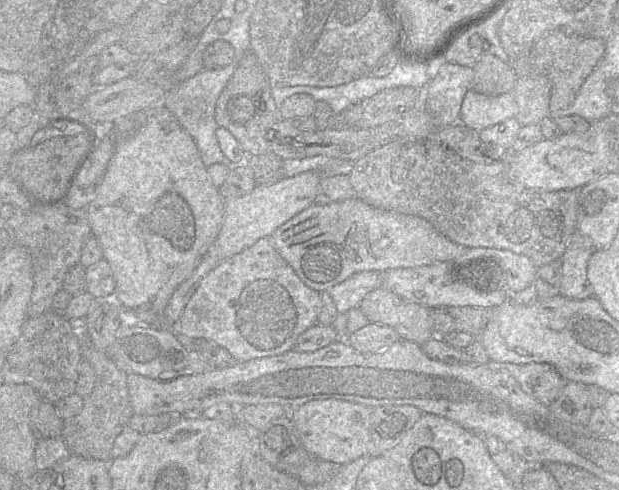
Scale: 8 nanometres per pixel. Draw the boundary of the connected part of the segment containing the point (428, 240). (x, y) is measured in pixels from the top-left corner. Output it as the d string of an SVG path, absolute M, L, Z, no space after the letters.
M358 197L326 205L313 204L269 237L302 282L320 293L355 273L384 273L397 268L452 262L468 248L451 241L421 217L382 210Z

